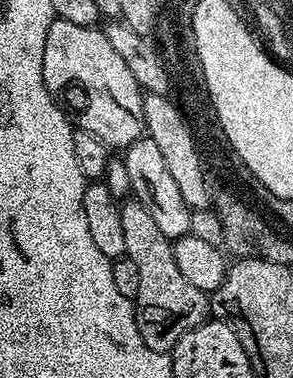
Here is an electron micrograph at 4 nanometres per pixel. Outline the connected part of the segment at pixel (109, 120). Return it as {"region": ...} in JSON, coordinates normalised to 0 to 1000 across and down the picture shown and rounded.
{"region":[[[188,45],[164,74],[164,106],[150,106],[150,222],[201,280],[215,283],[246,315],[249,331],[297,344],[334,362],[372,392],[447,386],[468,365],[488,362],[498,341],[491,317],[491,241],[464,201],[451,201],[437,169],[396,140],[396,127],[369,116],[369,95],[321,69],[276,69],[232,53]]]}

